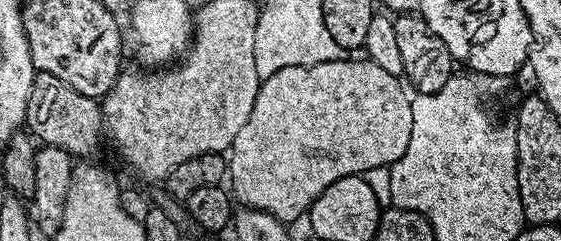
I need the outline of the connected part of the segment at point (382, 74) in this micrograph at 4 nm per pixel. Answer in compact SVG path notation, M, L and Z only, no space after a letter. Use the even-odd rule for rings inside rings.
M344 59L329 61L313 66L291 65L285 66L275 72L270 78L262 80L258 87L258 97L255 99L254 107L251 108L250 118L244 123L243 129L239 131L234 139L231 152L227 157L227 181L233 184L232 192L242 197L244 204L251 209L259 209L262 213L270 213L278 221L292 222L292 217L297 217L306 212L323 190L331 183L335 183L344 177L356 177L362 175L372 168L391 167L401 158L403 151L407 151L407 143L411 143L411 97L405 94L406 86L396 77L392 77L383 67L379 67L368 59L362 61L351 61Z

